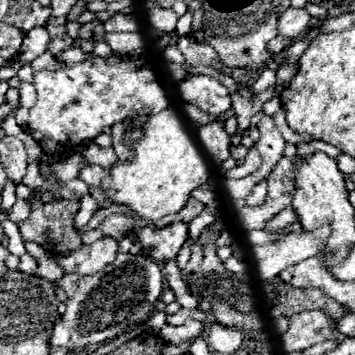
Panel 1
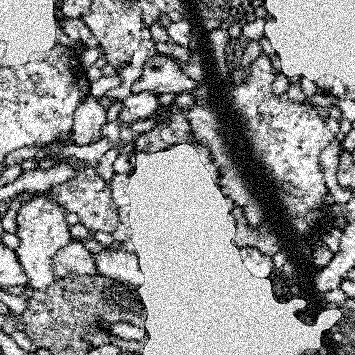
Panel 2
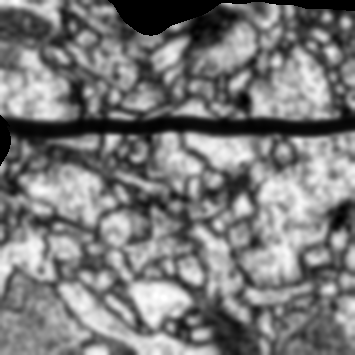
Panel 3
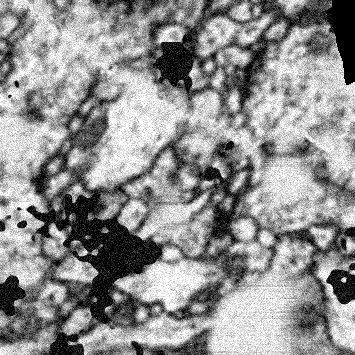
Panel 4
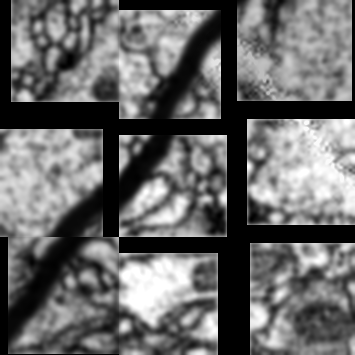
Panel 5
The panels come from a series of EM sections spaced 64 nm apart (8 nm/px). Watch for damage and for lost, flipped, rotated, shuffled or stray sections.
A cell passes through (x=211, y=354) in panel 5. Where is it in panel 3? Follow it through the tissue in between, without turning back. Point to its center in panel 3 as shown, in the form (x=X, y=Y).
(x=100, y=352)

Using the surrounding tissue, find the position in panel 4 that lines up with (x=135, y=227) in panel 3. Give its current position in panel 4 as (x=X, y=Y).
(x=226, y=228)

